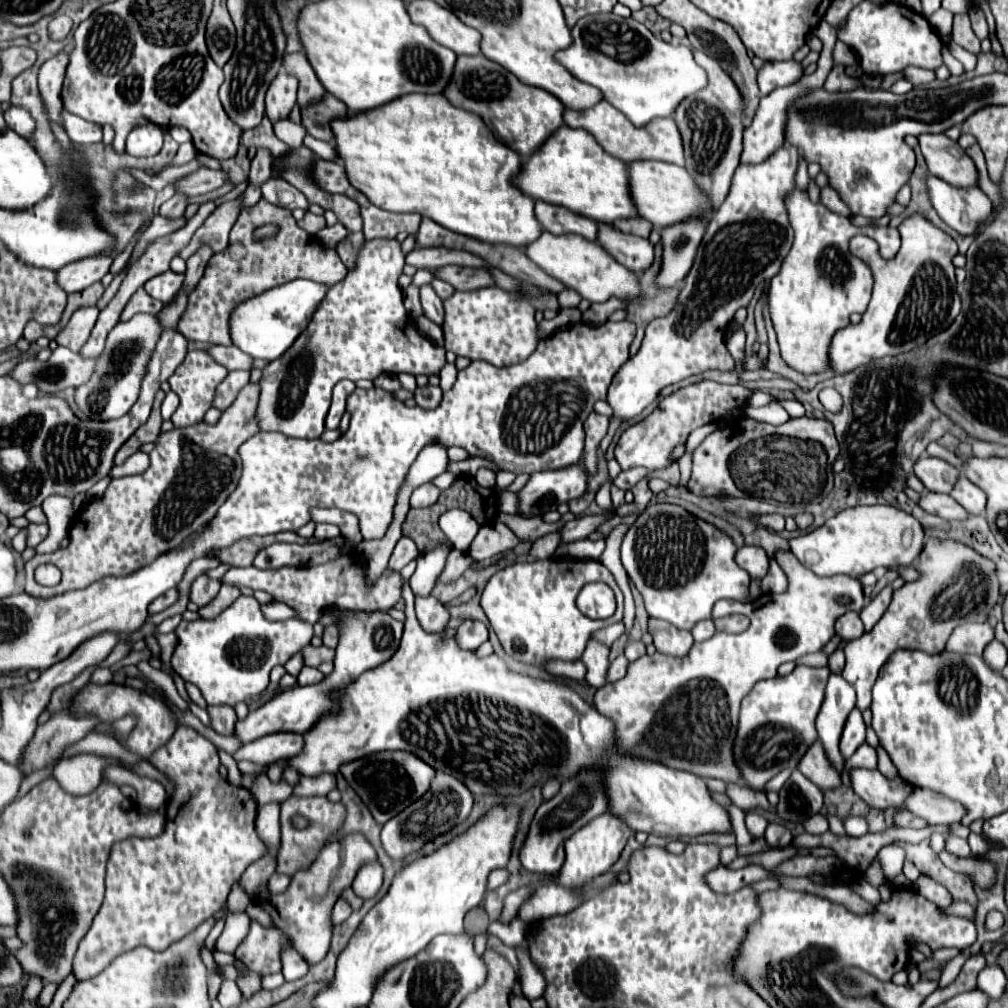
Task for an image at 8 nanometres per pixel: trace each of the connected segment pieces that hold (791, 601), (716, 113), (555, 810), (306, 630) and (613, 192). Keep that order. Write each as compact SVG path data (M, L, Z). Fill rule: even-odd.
M778 549L774 553L774 559L780 563L784 573L788 575L788 591L782 595L762 595L758 601L752 603L740 603L740 601L718 601L714 605L712 617L726 617L726 615L746 615L750 619L750 627L738 635L716 631L710 639L702 643L694 643L690 653L682 659L656 653L656 657L640 657L630 663L626 677L620 681L608 683L594 695L596 709L606 715L608 719L614 719L616 733L620 737L620 743L628 749L628 753L636 753L638 757L648 757L652 761L658 759L658 763L666 763L674 769L686 769L698 777L716 777L726 783L740 781L740 771L734 767L732 761L732 743L736 735L738 725L738 711L742 697L752 691L752 687L762 679L776 677L776 669L786 661L796 661L802 655L820 651L834 635L834 621L852 609L850 605L838 605L834 603L836 597L848 595L852 601L858 601L858 611L864 607L864 593L858 579L848 575L836 575L836 577L820 577L813 572L804 569L798 559L786 551Z
M694 51L694 59L700 67L706 69L710 83L698 95L684 99L684 103L680 103L680 107L674 113L674 119L678 123L684 141L686 169L696 179L696 183L704 191L708 191L712 199L712 207L716 211L726 199L730 189L730 179L736 167L740 165L742 135L744 135L744 123L742 123L744 95L740 95L740 89L736 87L734 79L720 67L720 63L716 63L716 59L708 57L702 51ZM698 99L704 99L700 109L698 109ZM698 157L700 157L700 165L698 165Z
M588 771L588 775L584 773L584 777L578 775L574 779L566 779L562 783L560 791L550 801L544 801L538 807L538 811L534 813L534 819L530 823L526 841L520 849L520 863L524 865L526 871L548 873L548 875L558 873L558 869L564 863L566 839L570 839L570 835L574 831L588 825L588 821L592 821L594 817L602 815L608 809L608 801L604 799L602 783L596 777L600 777L596 771L594 771L594 775L592 775L592 771Z
M240 595L216 619L196 619L190 623L182 621L174 633L178 637L178 645L172 653L174 671L196 687L200 671L202 695L228 697L228 705L236 705L260 695L268 687L268 675L272 667L284 665L294 653L308 645L314 635L312 625L296 617L286 621L266 621L262 617L260 603L246 595Z
M568 125L560 127L560 131L556 131L556 135L552 135L552 139L522 165L522 171L514 181L534 199L588 215L598 223L612 225L616 219L638 217L630 193L628 165L606 153L584 129L572 129Z

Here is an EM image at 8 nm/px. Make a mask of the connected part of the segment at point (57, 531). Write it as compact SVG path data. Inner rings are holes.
M50 495L42 503L42 509L44 509L46 517L48 517L50 535L36 547L36 551L38 553L48 553L48 551L56 551L60 547L60 541L68 533L70 519L74 515L74 499L62 497L62 495Z

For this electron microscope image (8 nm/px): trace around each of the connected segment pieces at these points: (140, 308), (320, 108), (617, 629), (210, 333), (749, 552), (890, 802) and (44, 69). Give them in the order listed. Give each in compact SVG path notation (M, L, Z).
M140 289L140 291L136 291L136 293L132 295L132 299L128 301L128 305L124 307L120 321L128 321L128 319L132 319L136 313L150 313L150 315L156 315L162 307L164 307L164 305L162 305L160 301L152 299L144 289Z
M330 93L324 95L320 103L302 109L302 125L312 137L320 141L334 141L334 131L330 123L334 119L344 119L344 117L348 117L348 107Z
M616 623L616 625L604 627L604 629L600 629L600 631L594 631L594 635L592 635L590 639L598 641L598 643L604 643L606 647L610 647L622 633L624 633L624 623Z
M260 199L258 205L248 207L248 209L268 209L262 219L256 219L252 223L252 229L256 229L262 223L276 223L280 231L272 239L264 241L254 241L252 231L242 231L242 221L248 221L248 217L242 219L242 213L238 221L234 223L230 231L230 243L224 251L214 253L212 259L206 265L204 277L196 285L196 289L190 293L188 299L188 309L182 315L178 323L178 331L188 339L188 341L200 341L200 343L210 343L210 345L232 345L230 337L230 315L236 309L236 305L244 303L246 299L260 295L272 287L284 285L292 279L306 277L306 273L314 273L314 279L318 283L336 283L346 275L346 265L340 261L334 249L324 247L324 243L316 241L316 237L308 235L304 229L300 229L288 209L270 205L268 201Z
M740 547L736 561L750 573L752 579L764 579L764 575L768 573L768 555L760 547Z
M850 769L850 781L852 781L852 789L870 807L876 807L876 809L900 807L906 795L910 795L912 791L912 785L908 785L900 777L890 781L884 775L872 773L870 769Z
M58 53L56 57L48 59L42 67L40 67L40 75L38 75L38 87L40 87L40 95L48 105L50 117L62 125L60 121L60 107L62 107L62 99L60 99L60 89L62 89L62 81L64 81L64 71L68 65L68 57Z

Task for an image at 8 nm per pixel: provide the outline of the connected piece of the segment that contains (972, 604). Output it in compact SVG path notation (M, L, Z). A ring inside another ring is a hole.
M928 539L916 565L920 579L904 583L894 591L890 607L870 633L848 641L844 647L846 667L842 677L852 683L856 691L856 707L866 711L870 707L870 689L878 677L884 661L898 649L920 649L924 653L940 653L956 625L964 621L986 621L992 605L998 601L998 579L994 563L978 555L974 549L956 541Z

